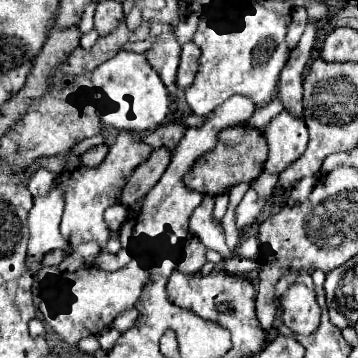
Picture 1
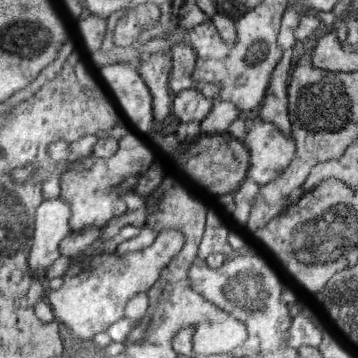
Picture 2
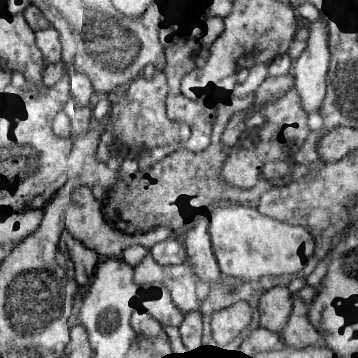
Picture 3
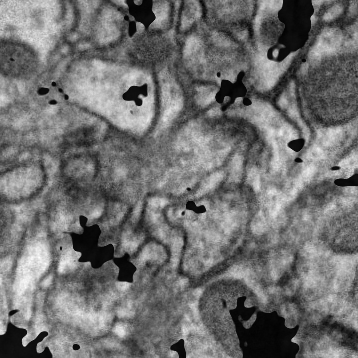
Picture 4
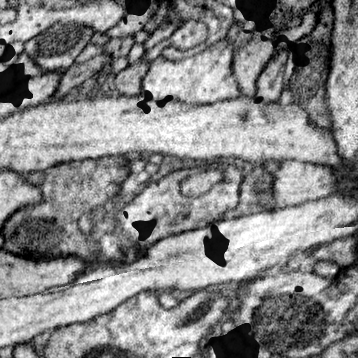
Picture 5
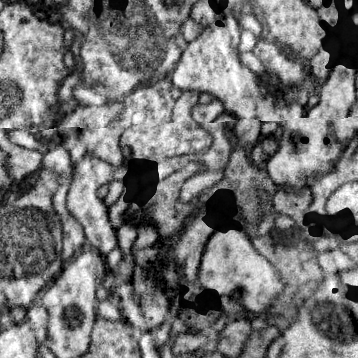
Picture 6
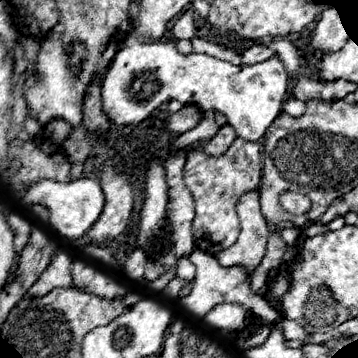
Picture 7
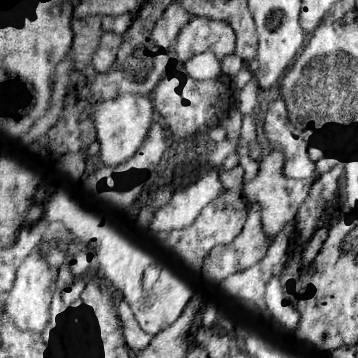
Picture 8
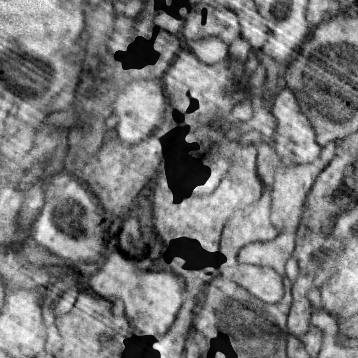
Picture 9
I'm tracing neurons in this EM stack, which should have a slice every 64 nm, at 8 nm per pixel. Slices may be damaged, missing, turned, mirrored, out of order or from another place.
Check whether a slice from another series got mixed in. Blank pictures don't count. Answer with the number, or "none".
5

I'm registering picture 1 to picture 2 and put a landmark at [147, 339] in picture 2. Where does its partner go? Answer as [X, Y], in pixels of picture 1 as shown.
[139, 345]

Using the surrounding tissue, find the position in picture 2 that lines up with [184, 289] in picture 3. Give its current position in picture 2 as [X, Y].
[184, 63]

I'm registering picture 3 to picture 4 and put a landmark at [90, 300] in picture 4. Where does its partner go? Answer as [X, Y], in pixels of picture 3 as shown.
[251, 34]

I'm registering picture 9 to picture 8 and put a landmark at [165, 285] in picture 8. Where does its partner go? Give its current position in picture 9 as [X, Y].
[152, 305]

